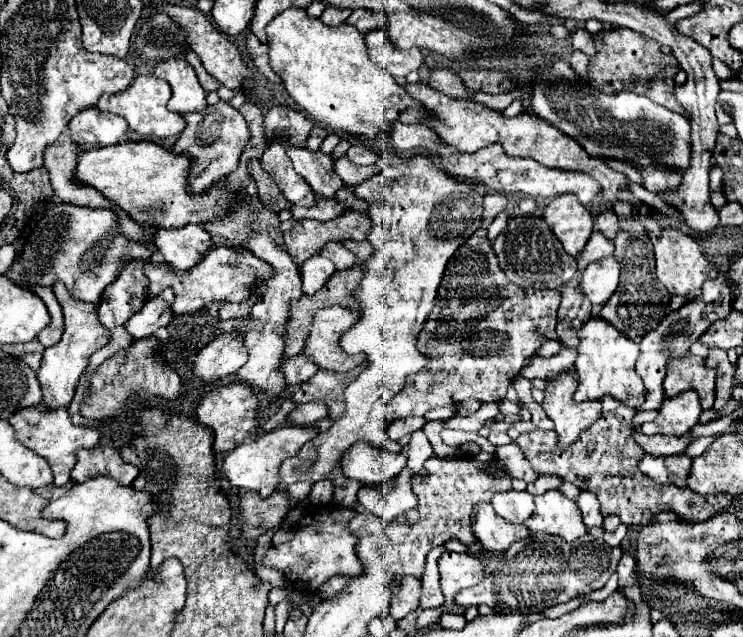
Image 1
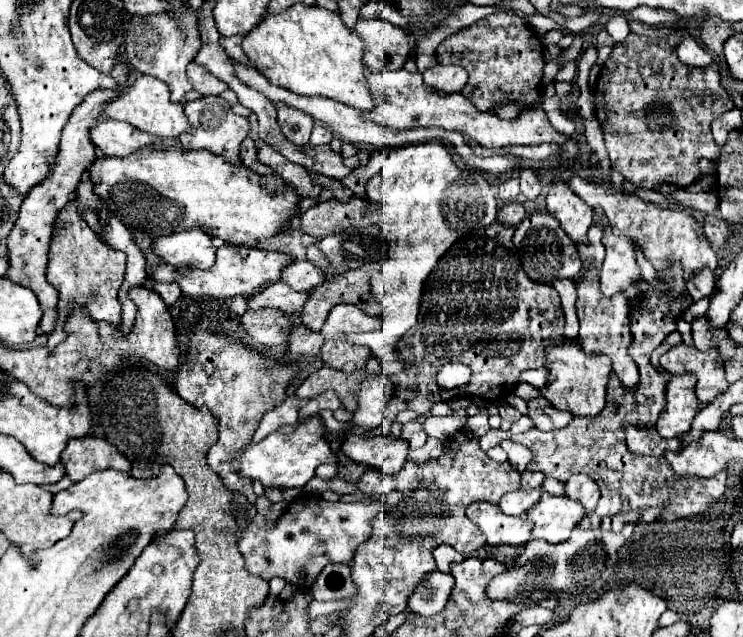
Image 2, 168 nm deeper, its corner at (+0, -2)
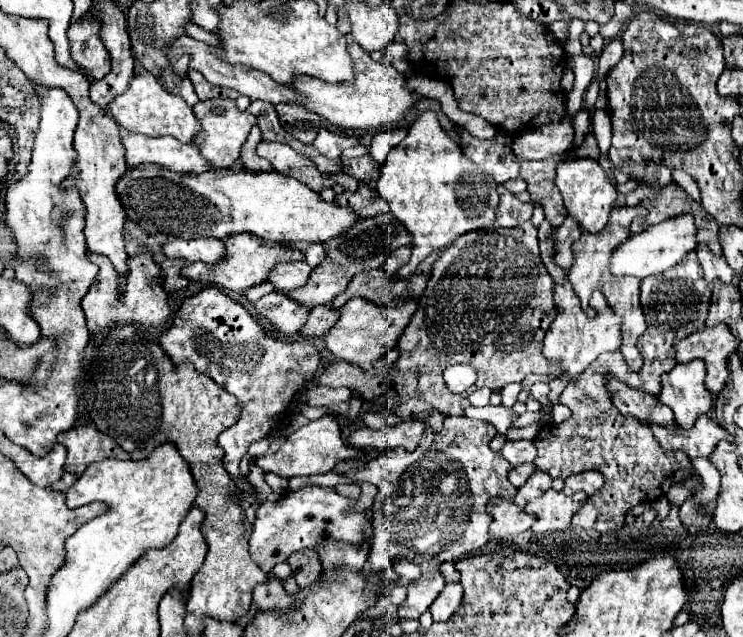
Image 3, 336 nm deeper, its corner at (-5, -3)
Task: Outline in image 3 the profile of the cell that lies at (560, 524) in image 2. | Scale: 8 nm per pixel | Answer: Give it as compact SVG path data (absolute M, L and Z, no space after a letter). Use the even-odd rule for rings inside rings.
M549 489L541 499L535 499L529 505L529 513L535 515L533 533L557 533L567 531L571 527L573 515L581 509L581 505L587 501L585 493L575 493L567 497L565 493L557 493Z

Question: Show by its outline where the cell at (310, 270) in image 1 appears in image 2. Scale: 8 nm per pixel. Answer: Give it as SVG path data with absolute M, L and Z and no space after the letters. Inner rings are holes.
M294 260L290 266L284 268L284 274L280 280L290 288L302 292L302 290L312 290L320 282L324 282L324 274L308 260Z

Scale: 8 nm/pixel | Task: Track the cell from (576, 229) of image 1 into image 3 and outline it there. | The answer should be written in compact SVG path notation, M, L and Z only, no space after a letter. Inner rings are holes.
M583 157L583 159L577 159L577 161L559 163L557 175L555 175L555 185L561 191L567 215L573 217L579 223L581 231L597 233L605 227L605 223L609 219L609 211L613 207L613 197L617 197L617 189L609 181L607 173L601 169L601 165L595 159Z

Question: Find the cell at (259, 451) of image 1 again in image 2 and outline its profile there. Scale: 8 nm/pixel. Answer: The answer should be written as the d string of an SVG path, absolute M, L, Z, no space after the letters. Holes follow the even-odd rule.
M320 416L308 418L306 422L300 422L292 434L280 434L272 432L262 442L244 448L240 456L240 476L250 480L260 480L264 486L272 488L302 488L312 476L316 466L328 462L334 464L338 458L332 454L326 438Z

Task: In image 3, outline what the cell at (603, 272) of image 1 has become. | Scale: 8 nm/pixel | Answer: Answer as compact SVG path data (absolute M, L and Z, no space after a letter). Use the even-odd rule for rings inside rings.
M681 215L677 219L667 219L659 225L653 225L643 233L627 237L627 241L623 241L619 247L613 249L609 269L613 277L633 275L637 279L645 279L651 275L661 275L669 271L673 265L677 265L681 259L685 259L685 255L695 247L697 247L697 241L695 241L693 215Z

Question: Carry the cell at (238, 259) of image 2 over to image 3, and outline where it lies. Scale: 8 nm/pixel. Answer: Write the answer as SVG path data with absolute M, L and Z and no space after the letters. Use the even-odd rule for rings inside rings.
M233 235L227 239L227 253L225 259L221 263L215 265L203 265L203 263L187 263L181 269L181 275L187 277L189 281L197 281L197 283L205 283L205 285L215 285L219 289L225 291L245 291L249 287L261 285L269 279L271 269L277 263L287 263L287 261L299 261L303 259L303 253L297 249L291 249L287 245L279 245L279 243L269 243L265 239L257 239L253 235Z

